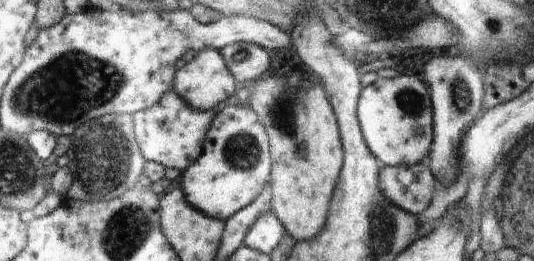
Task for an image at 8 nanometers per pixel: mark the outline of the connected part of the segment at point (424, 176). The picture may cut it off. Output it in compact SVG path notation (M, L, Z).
M422 162L409 167L381 165L379 190L390 202L415 217L429 207L436 188L428 164Z

